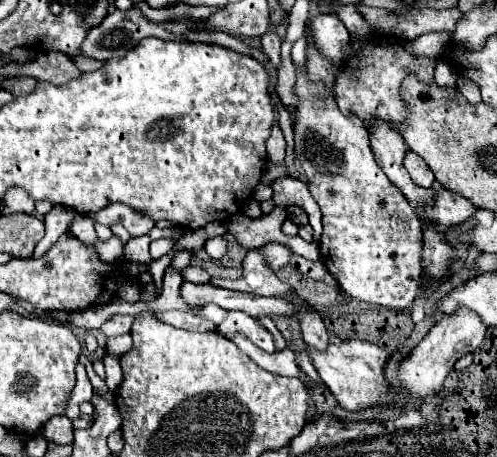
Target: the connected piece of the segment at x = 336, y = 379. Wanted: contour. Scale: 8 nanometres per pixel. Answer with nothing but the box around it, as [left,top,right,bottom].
[305,339,399,411]

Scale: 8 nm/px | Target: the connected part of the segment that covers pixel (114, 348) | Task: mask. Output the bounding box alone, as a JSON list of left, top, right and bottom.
[107,335,131,355]

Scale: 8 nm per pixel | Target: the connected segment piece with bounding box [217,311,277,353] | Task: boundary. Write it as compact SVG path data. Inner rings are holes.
M227 311L225 319L217 325L217 333L221 333L227 339L233 339L235 335L243 335L267 353L277 351L271 331L267 327L263 327L257 319L241 313L241 311Z

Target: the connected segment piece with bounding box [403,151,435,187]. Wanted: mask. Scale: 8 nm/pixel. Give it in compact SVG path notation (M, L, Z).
M407 151L403 165L405 165L405 169L409 171L413 183L417 183L417 185L421 185L421 187L431 187L431 185L433 185L435 177L433 177L429 165L427 165L419 155L415 155L413 151Z

